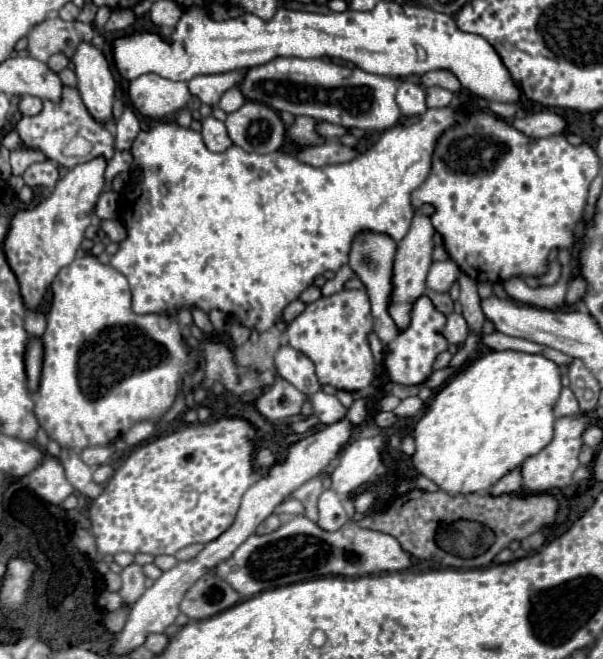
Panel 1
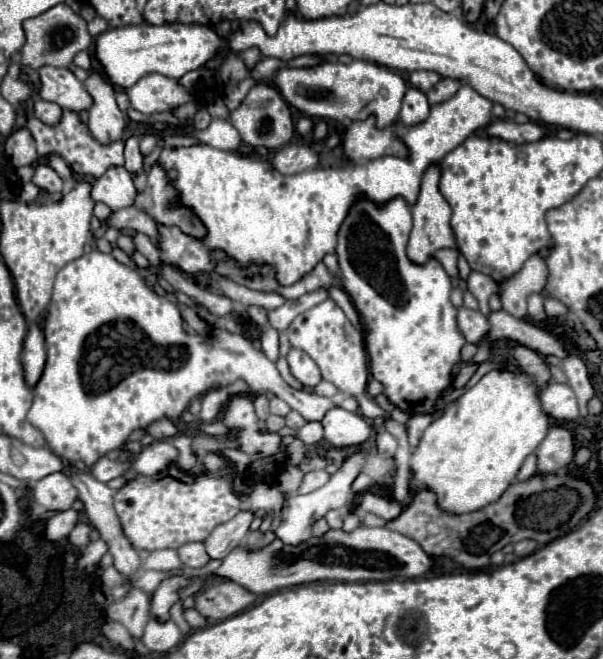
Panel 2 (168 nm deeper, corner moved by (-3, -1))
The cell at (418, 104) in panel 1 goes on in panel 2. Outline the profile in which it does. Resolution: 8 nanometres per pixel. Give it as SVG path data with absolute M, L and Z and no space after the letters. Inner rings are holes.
M410 87L404 95L404 101L402 101L402 111L400 111L400 121L406 125L406 127L414 127L418 123L422 123L426 117L428 117L428 111L430 111L430 105L428 105L428 99L426 95L416 89L416 87Z

